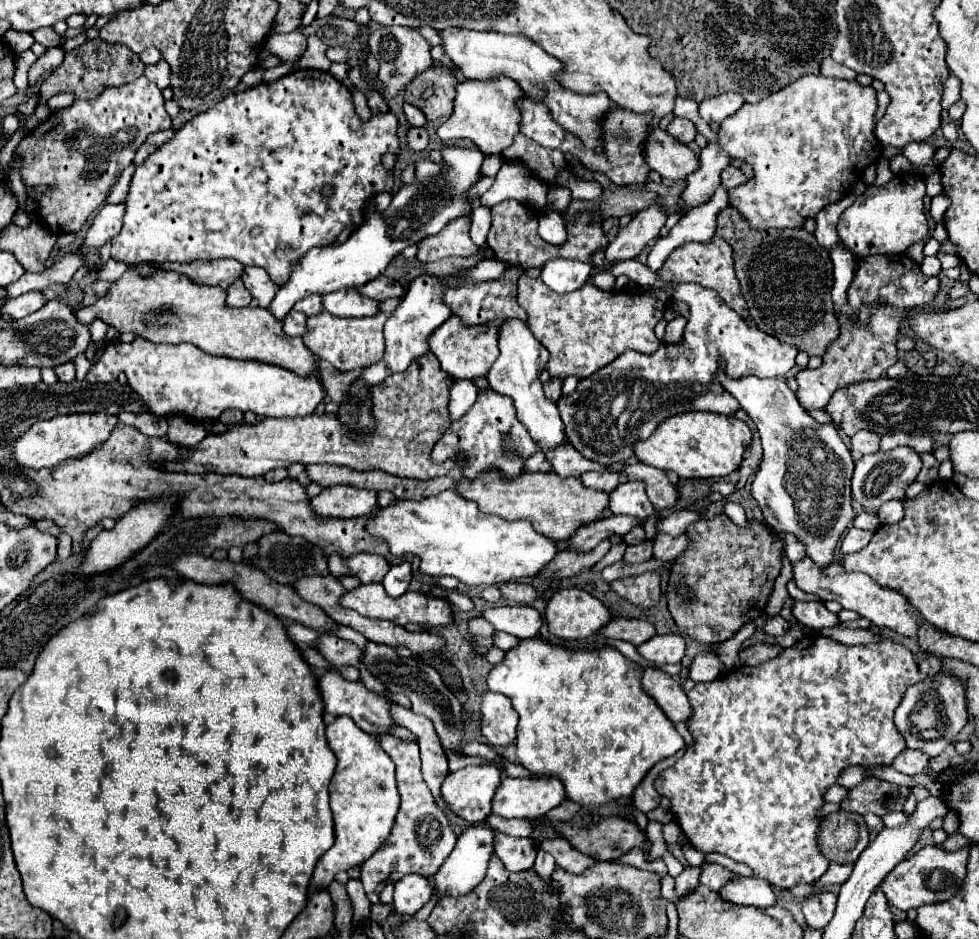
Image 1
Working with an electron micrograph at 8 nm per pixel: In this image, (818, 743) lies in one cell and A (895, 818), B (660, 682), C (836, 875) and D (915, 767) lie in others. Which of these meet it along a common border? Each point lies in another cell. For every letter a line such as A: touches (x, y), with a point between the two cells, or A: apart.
A: apart
B: touches (689, 707)
C: touches (823, 874)
D: touches (896, 756)

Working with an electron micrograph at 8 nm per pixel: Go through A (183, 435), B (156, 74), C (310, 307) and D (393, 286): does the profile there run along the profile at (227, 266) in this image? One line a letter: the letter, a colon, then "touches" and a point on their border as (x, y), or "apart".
A: apart
B: apart
C: apart
D: apart

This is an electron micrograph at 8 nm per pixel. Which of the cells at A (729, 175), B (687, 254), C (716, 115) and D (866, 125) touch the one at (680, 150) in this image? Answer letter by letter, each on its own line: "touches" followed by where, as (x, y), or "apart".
A: apart
B: apart
C: apart
D: touches (699, 160)

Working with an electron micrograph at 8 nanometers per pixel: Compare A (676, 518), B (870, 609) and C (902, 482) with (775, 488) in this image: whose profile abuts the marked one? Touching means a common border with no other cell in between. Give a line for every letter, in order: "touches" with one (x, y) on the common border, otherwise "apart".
A: apart
B: touches (816, 562)
C: touches (851, 480)

